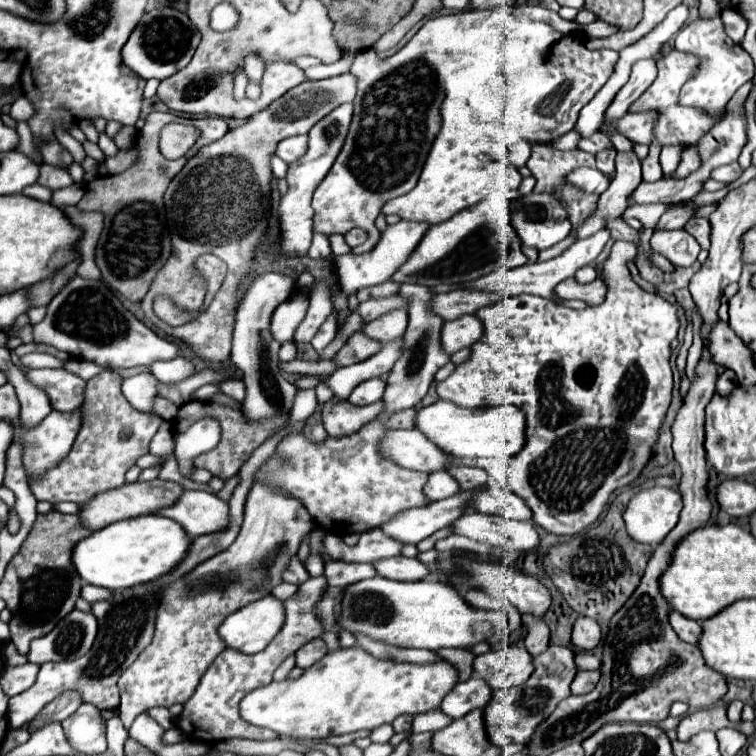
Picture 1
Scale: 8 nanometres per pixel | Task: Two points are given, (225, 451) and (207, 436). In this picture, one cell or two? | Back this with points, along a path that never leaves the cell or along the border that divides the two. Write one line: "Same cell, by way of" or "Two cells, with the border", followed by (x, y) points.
Two cells, with the border (175, 437), (179, 433), (184, 433), (199, 419), (210, 417), (219, 422), (221, 426), (219, 443), (210, 451), (195, 457), (194, 466), (196, 468)

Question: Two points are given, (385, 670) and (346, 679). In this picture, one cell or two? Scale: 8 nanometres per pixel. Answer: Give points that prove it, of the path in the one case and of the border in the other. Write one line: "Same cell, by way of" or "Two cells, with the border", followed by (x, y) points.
Same cell, by way of (365, 678)

